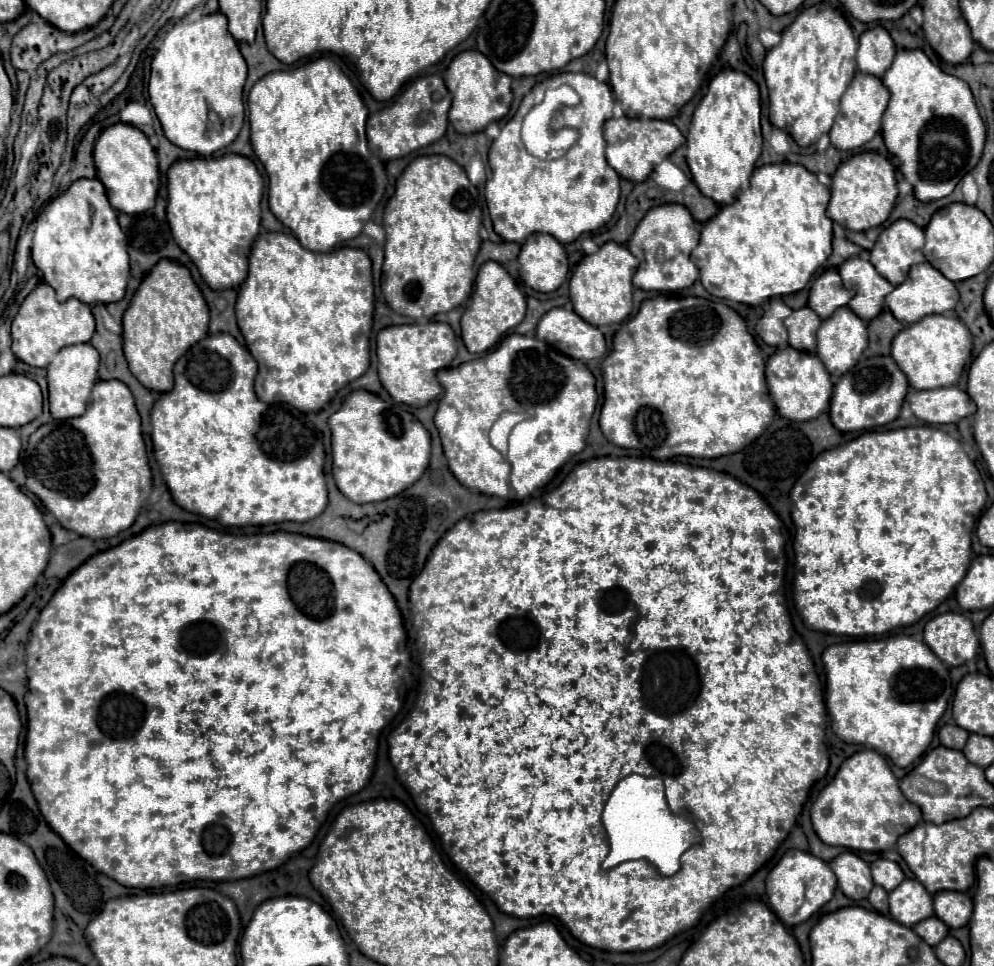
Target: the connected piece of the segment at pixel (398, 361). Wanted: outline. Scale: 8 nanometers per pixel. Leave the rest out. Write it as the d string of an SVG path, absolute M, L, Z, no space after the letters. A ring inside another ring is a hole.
M445 322L387 326L377 334L379 380L395 402L409 406L427 406L443 392L443 386L437 380L437 370L447 368L455 354L455 334Z

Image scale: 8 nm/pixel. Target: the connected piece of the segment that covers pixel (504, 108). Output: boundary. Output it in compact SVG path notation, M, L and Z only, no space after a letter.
M479 50L457 54L445 72L445 84L453 94L449 122L459 134L481 132L489 122L501 120L511 108L511 76L499 72Z

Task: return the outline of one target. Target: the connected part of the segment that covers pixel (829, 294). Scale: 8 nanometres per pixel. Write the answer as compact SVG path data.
M837 268L825 270L811 284L809 308L813 308L819 314L819 318L831 316L837 308L847 306L849 300L851 300L851 292L843 286Z

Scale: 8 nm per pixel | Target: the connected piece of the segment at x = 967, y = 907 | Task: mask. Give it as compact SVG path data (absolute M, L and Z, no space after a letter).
M953 890L937 892L933 896L933 906L935 906L935 916L939 916L939 920L943 920L949 928L965 926L973 912L973 902L969 894Z

